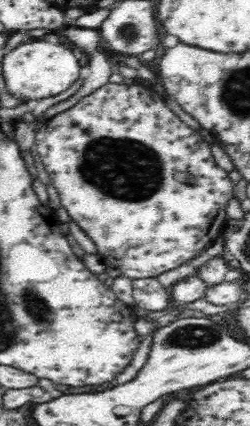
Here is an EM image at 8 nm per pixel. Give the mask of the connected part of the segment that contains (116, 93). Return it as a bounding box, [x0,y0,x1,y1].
[34,83,234,280]

